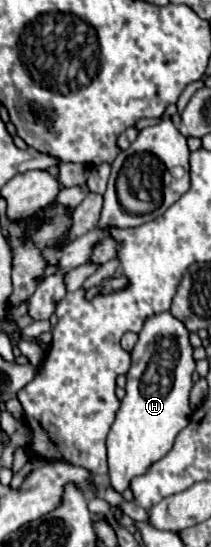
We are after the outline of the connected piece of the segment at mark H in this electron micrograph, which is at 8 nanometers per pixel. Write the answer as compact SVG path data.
M168 311L146 319L132 351L132 367L126 373L126 397L122 399L122 407L108 433L108 477L110 487L120 495L130 487L134 477L144 475L172 449L176 435L188 425L192 415L192 373L192 347L182 321Z

